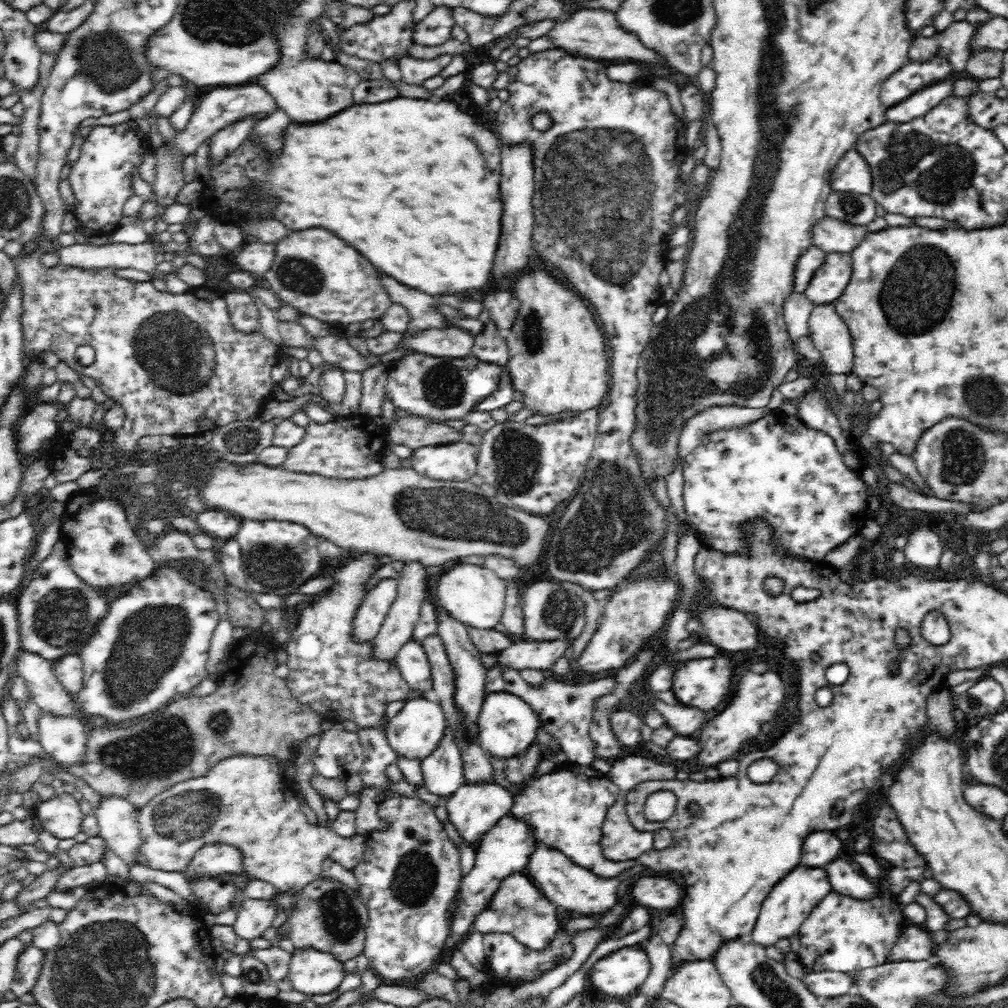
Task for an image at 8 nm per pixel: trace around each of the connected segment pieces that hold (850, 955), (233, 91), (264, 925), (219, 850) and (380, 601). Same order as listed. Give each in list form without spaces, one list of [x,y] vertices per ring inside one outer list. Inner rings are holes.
[[[832,890],[812,908],[812,912],[800,927],[800,948],[797,960],[806,970],[812,972],[832,971],[854,974],[857,971],[880,966],[886,963],[890,948],[896,944],[898,928],[902,928],[905,923],[907,922],[903,916],[902,905],[888,893],[872,895],[869,898],[852,898]]]
[[[259,84],[215,88],[200,97],[197,109],[192,114],[189,124],[166,144],[176,147],[178,151],[182,151],[186,155],[194,155],[198,147],[220,130],[224,130],[223,128],[238,124],[238,122],[248,120],[248,118],[270,118],[270,116],[274,116],[276,110],[280,110],[280,106],[276,103],[276,98],[272,97],[270,92]]]
[[[277,894],[272,899],[245,898],[240,902],[232,931],[244,940],[254,940],[262,937],[263,932],[272,927],[277,915],[277,908],[292,911],[296,902],[296,895]]]
[[[210,844],[196,851],[182,875],[192,884],[198,879],[218,878],[230,872],[242,873],[240,851],[228,844]]]
[[[384,578],[378,586],[370,588],[364,604],[358,607],[354,626],[355,640],[375,639],[396,598],[397,580],[394,578]]]

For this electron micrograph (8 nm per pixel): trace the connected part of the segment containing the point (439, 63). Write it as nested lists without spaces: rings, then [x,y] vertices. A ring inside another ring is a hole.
[[[445,54],[432,60],[420,60],[404,55],[397,60],[397,65],[402,72],[402,83],[416,85],[424,88],[424,82],[436,76],[450,64],[453,55]]]

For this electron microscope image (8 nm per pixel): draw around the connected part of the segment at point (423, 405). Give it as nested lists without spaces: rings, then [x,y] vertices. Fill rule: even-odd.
[[[421,353],[406,355],[390,371],[386,392],[397,408],[411,410],[413,414],[427,416],[428,420],[442,423],[450,419],[460,419],[472,406],[482,402],[498,390],[504,365],[484,362],[474,356],[465,358],[438,358]]]

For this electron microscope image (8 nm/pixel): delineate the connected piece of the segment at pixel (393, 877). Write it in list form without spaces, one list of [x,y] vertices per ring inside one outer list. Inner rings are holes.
[[[365,728],[359,729],[356,733],[359,736],[359,741],[364,755],[362,768],[360,770],[363,786],[367,788],[375,787],[376,789],[387,791],[388,798],[379,803],[377,806],[377,814],[387,824],[389,824],[388,828],[384,831],[375,830],[367,835],[366,852],[363,861],[352,870],[359,884],[361,896],[364,898],[365,904],[367,904],[367,907],[369,908],[369,921],[367,924],[367,935],[363,953],[369,960],[368,965],[372,968],[374,974],[376,974],[381,982],[384,982],[388,985],[407,986],[408,984],[417,982],[420,977],[424,976],[424,974],[431,972],[436,963],[439,961],[444,942],[446,938],[448,938],[448,906],[450,906],[450,902],[452,902],[452,899],[454,896],[456,896],[456,890],[458,890],[458,886],[461,885],[462,880],[462,872],[460,872],[460,853],[458,852],[458,847],[456,847],[454,842],[452,842],[450,837],[448,837],[445,825],[438,820],[435,809],[432,809],[428,803],[422,801],[422,799],[417,796],[406,797],[404,795],[401,796],[391,792],[390,788],[388,787],[390,779],[386,775],[386,768],[388,765],[396,763],[398,754],[387,741],[384,732],[380,731],[380,729]]]

